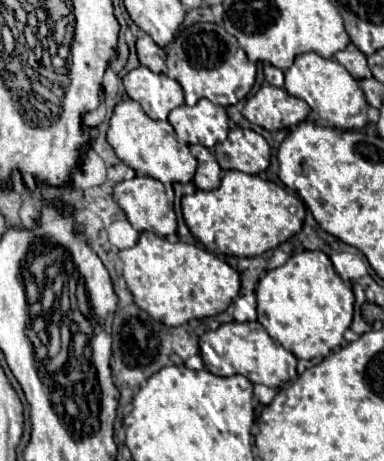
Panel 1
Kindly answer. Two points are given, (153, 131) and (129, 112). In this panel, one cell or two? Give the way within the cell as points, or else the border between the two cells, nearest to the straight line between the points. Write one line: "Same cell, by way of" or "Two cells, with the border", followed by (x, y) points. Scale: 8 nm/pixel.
Same cell, by way of (142, 119)

